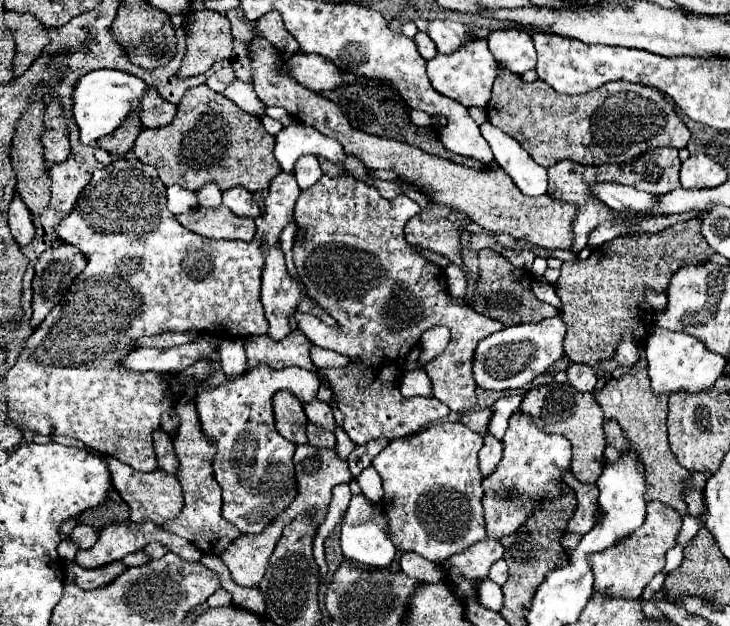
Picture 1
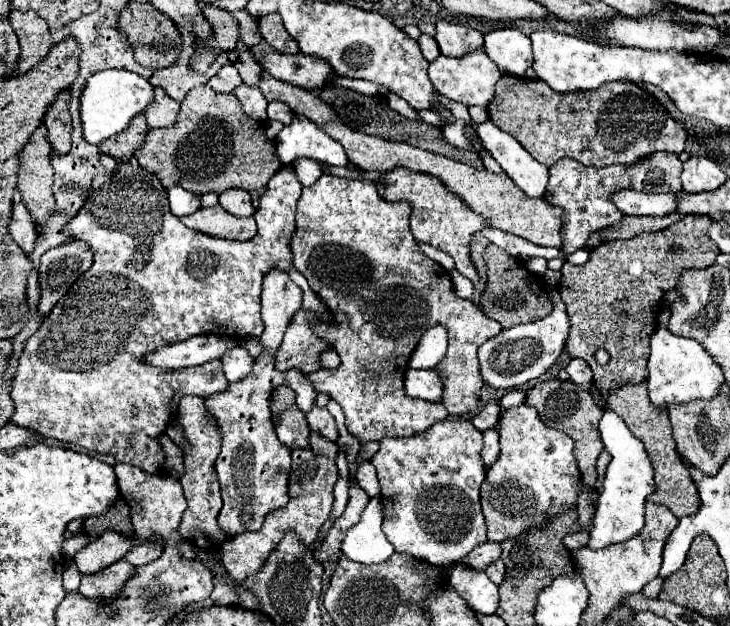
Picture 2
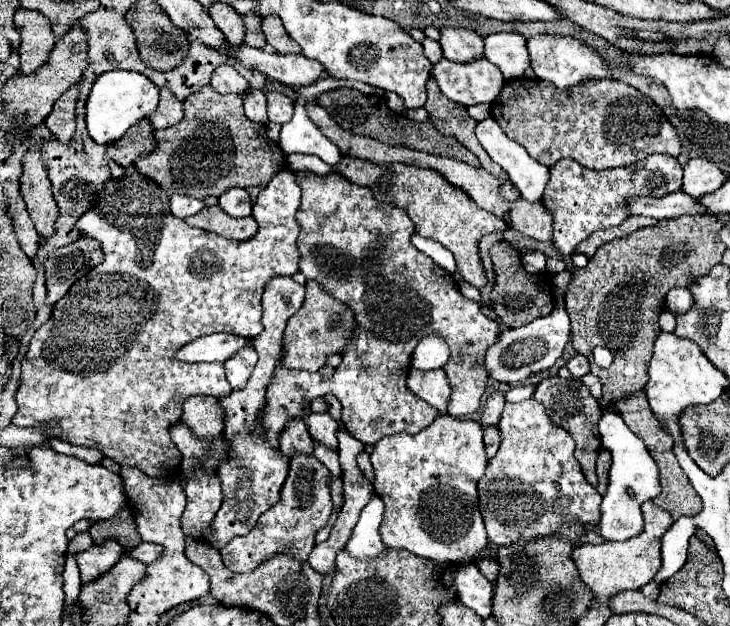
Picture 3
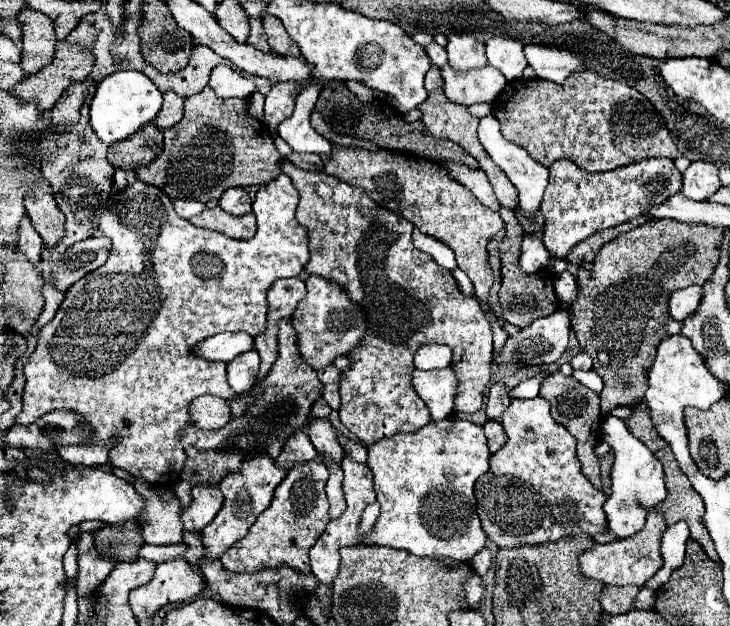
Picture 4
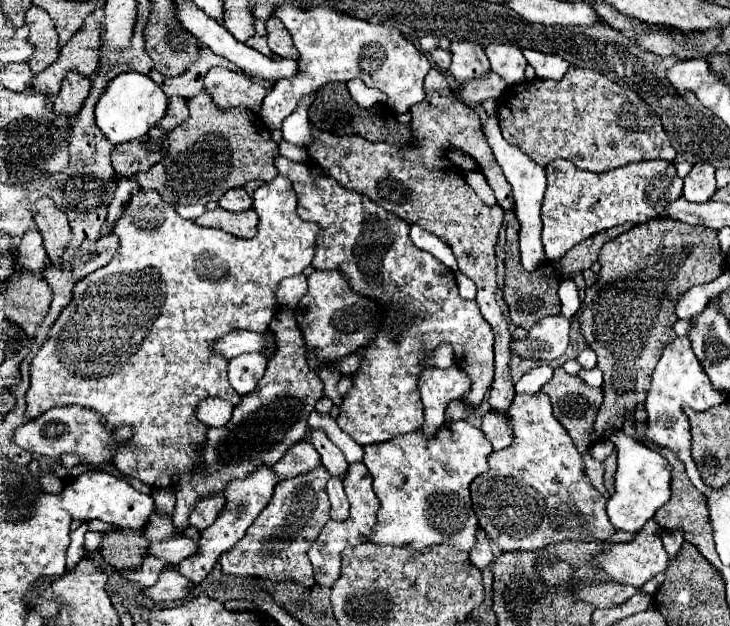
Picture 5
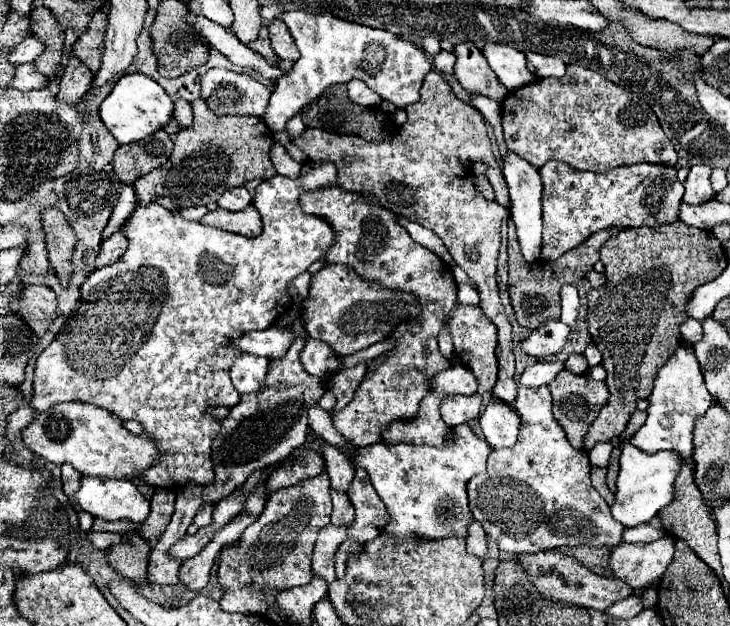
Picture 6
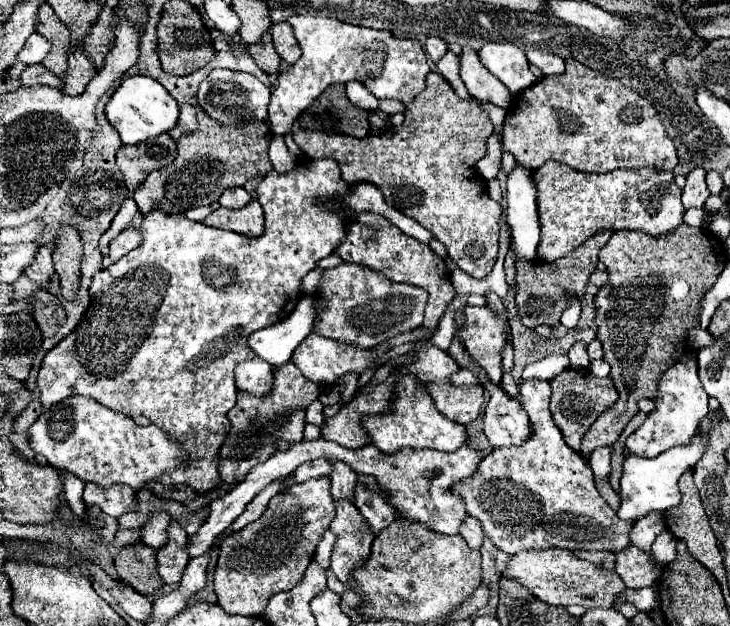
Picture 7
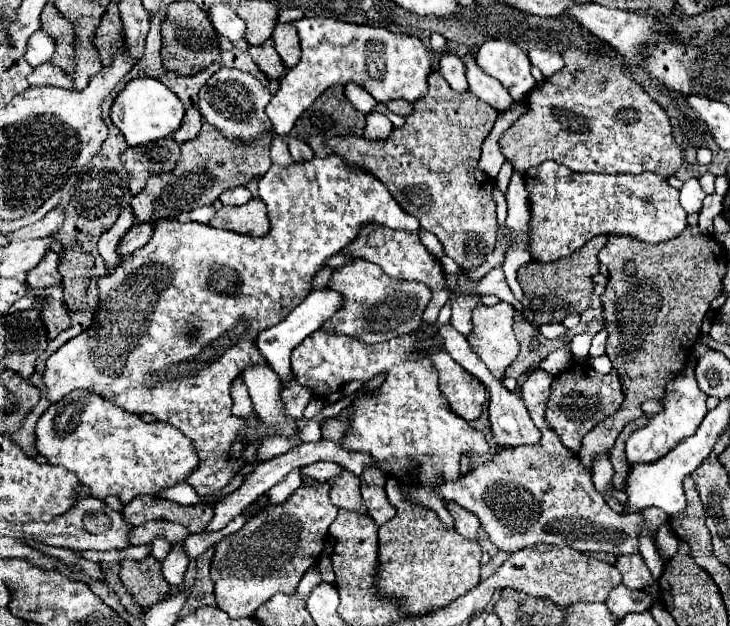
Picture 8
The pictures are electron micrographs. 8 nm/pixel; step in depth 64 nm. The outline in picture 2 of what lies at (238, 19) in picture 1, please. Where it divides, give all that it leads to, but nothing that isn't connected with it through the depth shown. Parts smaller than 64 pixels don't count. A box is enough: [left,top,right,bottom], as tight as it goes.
[232,10,262,46]

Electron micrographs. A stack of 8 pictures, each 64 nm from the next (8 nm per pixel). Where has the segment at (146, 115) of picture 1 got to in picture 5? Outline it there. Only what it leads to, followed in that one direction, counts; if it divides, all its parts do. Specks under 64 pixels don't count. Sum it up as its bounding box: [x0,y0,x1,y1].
[158,96,188,132]

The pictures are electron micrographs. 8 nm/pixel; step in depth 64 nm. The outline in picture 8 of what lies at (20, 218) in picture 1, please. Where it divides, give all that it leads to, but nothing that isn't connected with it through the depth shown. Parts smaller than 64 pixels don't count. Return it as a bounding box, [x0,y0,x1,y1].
[26,250,60,288]

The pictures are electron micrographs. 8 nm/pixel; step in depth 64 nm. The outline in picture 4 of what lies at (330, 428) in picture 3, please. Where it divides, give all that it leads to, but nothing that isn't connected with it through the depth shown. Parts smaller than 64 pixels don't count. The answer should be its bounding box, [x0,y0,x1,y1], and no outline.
[308,418,344,464]

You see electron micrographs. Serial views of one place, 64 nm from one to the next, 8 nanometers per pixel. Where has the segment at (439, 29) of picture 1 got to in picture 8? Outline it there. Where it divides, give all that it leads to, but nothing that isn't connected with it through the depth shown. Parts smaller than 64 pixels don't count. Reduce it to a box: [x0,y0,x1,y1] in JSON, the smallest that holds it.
[464,54,512,112]

